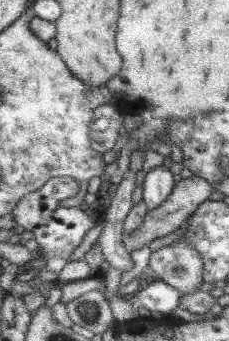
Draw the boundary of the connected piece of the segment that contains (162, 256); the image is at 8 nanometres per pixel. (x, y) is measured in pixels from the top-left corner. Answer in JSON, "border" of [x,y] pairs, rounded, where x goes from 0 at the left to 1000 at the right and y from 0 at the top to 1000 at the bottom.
{"border":[[[760,704],[734,721],[712,721],[664,739],[651,748],[642,783],[677,821],[751,839],[790,868],[865,853],[865,839],[886,830],[878,818],[886,801],[882,757],[865,751],[856,727],[812,704]]]}

